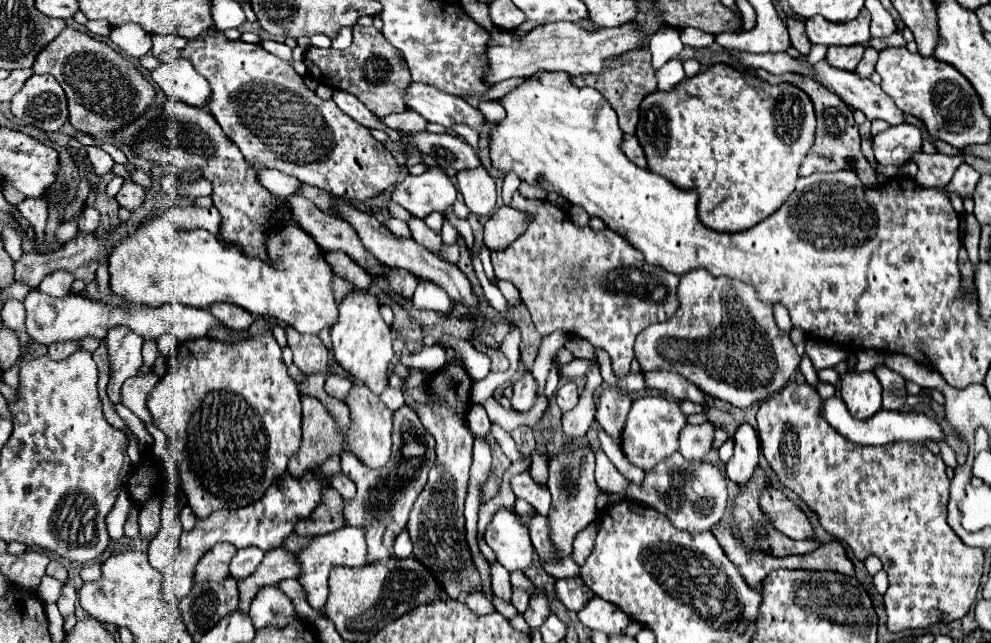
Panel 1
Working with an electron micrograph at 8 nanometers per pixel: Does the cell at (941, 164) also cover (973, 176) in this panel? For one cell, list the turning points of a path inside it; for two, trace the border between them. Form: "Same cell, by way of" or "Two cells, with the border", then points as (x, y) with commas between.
Two cells, with the border (945, 188), (951, 182), (951, 179), (953, 178), (955, 171), (959, 168), (959, 165), (962, 165), (962, 163)

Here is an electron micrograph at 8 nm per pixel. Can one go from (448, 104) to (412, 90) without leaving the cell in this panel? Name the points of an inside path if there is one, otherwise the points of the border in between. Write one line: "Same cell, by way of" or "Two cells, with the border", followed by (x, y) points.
Same cell, by way of (432, 92)

